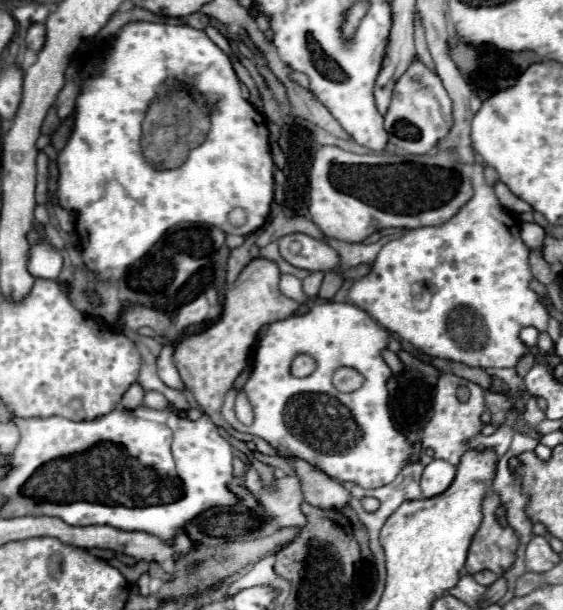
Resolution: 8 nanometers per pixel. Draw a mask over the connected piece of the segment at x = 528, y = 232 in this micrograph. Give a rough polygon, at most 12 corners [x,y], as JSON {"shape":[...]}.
{"shape":[[522,223],[522,241],[530,249],[542,249],[544,229]]}

